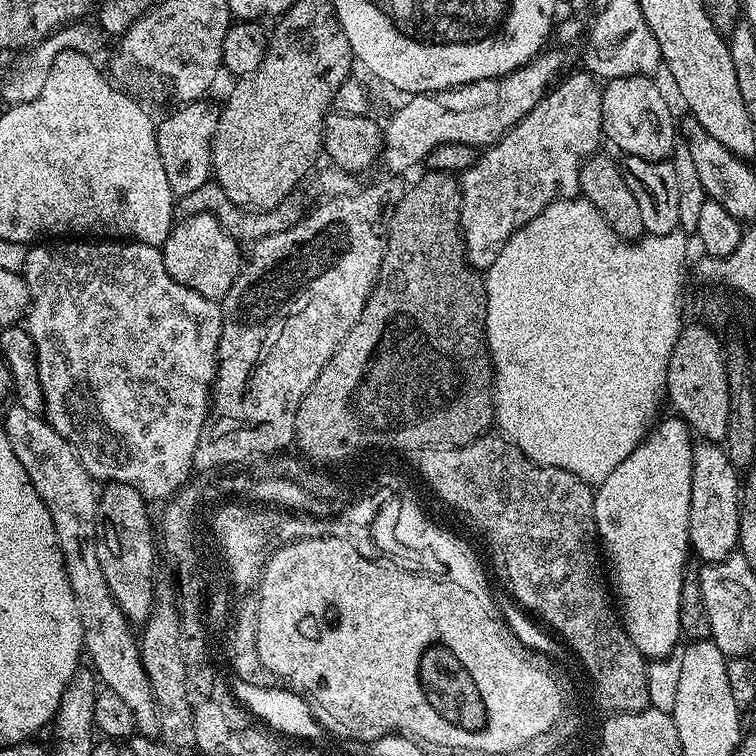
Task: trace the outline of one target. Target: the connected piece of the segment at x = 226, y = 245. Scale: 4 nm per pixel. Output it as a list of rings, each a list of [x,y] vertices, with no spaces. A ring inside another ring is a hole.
[[[210,213],[185,215],[181,220],[181,224],[180,221],[173,223],[162,246],[164,265],[170,278],[202,294],[207,300],[223,301],[242,267],[241,245]]]

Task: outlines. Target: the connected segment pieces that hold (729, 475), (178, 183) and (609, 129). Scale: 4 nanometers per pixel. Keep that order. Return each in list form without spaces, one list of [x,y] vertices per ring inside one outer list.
[[[704,440],[693,447],[688,542],[691,551],[701,556],[701,561],[722,562],[737,551],[742,511],[742,480],[738,476],[739,471],[721,445]]]
[[[207,99],[181,103],[177,112],[157,123],[158,158],[162,158],[166,182],[170,182],[173,197],[190,193],[212,176],[212,139],[218,126],[220,108],[208,103]]]
[[[627,76],[607,81],[602,88],[603,139],[608,140],[624,156],[647,160],[668,160],[678,143],[678,120],[672,117],[672,108],[664,92],[655,84],[652,76]]]

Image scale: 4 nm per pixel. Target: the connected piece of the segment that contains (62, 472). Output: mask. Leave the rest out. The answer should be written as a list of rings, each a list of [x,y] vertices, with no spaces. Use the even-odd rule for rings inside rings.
[[[15,402],[9,404],[2,427],[6,430],[6,438],[10,438],[14,454],[18,454],[18,462],[22,462],[22,470],[26,470],[34,490],[38,490],[38,498],[42,498],[46,510],[50,510],[54,534],[62,550],[70,590],[74,590],[74,602],[82,622],[87,659],[88,656],[92,659],[91,667],[99,683],[114,690],[114,694],[122,694],[122,702],[126,702],[134,714],[139,735],[155,737],[159,733],[159,710],[150,678],[143,669],[138,636],[136,632],[132,633],[133,625],[111,593],[98,562],[95,546],[97,481],[92,479],[86,466],[82,466],[82,458],[78,458],[74,446],[66,442],[66,438],[62,438],[62,434],[58,434],[43,415],[30,414],[30,410],[22,410],[22,406]]]

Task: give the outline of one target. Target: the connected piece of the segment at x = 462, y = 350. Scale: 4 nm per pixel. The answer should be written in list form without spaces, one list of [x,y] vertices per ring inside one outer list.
[[[425,171],[423,175],[424,177],[413,188],[403,189],[395,210],[388,217],[386,250],[380,273],[358,322],[354,322],[350,334],[346,334],[338,350],[334,350],[330,362],[326,362],[318,378],[314,378],[310,390],[298,406],[294,439],[309,452],[309,455],[316,456],[316,459],[336,460],[352,452],[354,446],[375,444],[376,441],[387,441],[388,444],[411,448],[427,443],[464,443],[465,441],[470,443],[477,440],[479,436],[485,435],[491,429],[488,427],[493,427],[496,403],[492,393],[494,387],[492,356],[488,353],[486,338],[486,286],[484,276],[473,268],[464,256],[464,236],[460,233],[460,182],[451,172]]]

